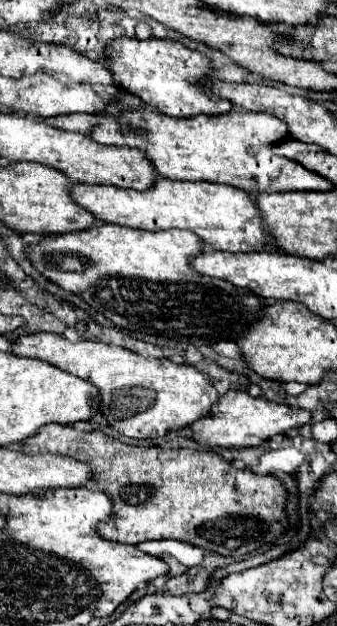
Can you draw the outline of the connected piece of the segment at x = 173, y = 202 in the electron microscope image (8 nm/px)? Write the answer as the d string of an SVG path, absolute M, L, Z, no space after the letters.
M160 177L146 191L120 189L112 185L76 183L70 187L70 195L74 203L92 213L102 223L148 231L162 231L172 227L188 229L214 249L232 253L272 249L268 247L270 237L262 229L260 211L252 203L252 197L242 189L230 185L218 185L208 181L172 181Z

